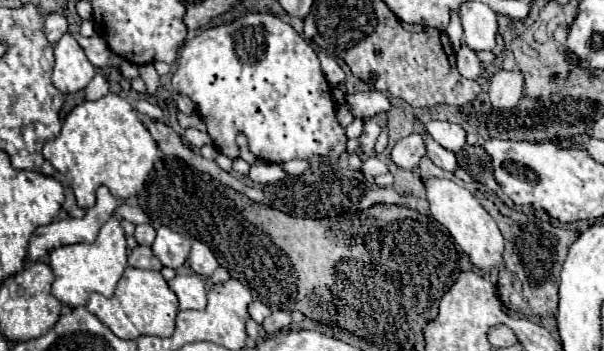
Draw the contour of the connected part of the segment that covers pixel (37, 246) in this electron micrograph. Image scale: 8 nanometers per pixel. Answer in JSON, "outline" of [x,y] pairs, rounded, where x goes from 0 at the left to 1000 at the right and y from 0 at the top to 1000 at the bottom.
{"outline":[[[177,533],[161,538],[161,578],[144,595],[141,618],[124,624],[98,624],[84,630],[81,641],[68,641],[58,652],[45,709],[45,744],[55,749],[78,726],[84,709],[114,692],[154,692],[164,670],[171,635],[190,607],[200,578],[177,544]]]}

